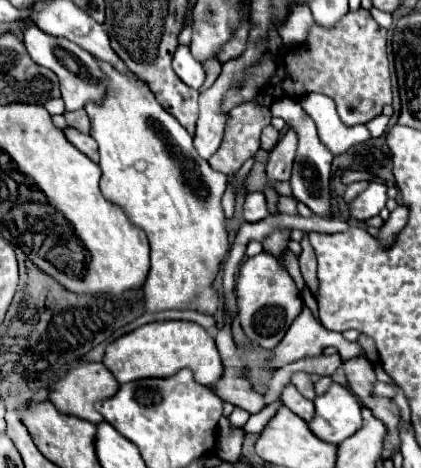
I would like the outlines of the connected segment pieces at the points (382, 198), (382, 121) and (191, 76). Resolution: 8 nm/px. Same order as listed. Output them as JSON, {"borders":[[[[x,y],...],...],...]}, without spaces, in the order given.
{"borders":[[[[371,182],[367,190],[363,190],[355,200],[351,200],[349,214],[351,218],[365,222],[377,216],[385,208],[385,202],[387,202],[387,186],[379,182]]],[[[381,114],[381,116],[373,118],[371,122],[367,122],[367,128],[371,130],[371,136],[373,136],[373,138],[379,138],[379,136],[383,136],[383,134],[385,134],[387,124],[389,124],[389,118]]],[[[185,46],[177,48],[177,52],[173,56],[173,70],[189,88],[199,90],[203,86],[203,80],[205,80],[203,66],[191,56],[189,48],[185,48]]]]}

